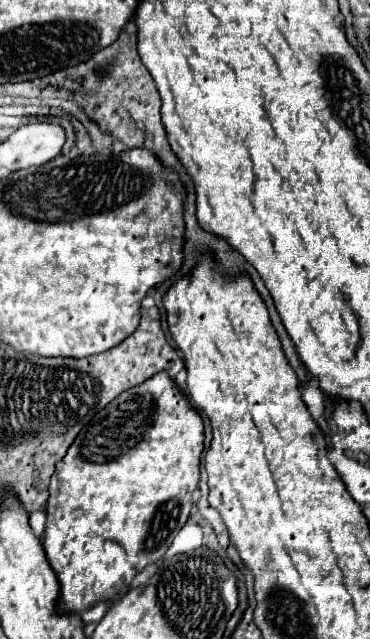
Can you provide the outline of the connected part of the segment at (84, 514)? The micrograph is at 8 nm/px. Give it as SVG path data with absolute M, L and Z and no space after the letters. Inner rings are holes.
M156 373L148 381L120 393L78 433L68 453L56 463L42 537L46 557L60 583L58 613L80 615L100 601L110 601L126 591L146 565L164 557L172 539L188 521L192 495L200 479L202 449L202 419L166 373Z

